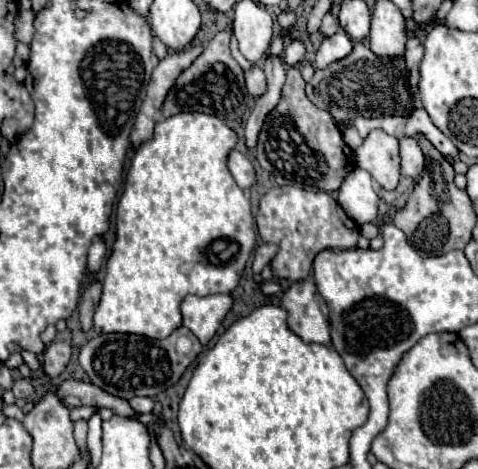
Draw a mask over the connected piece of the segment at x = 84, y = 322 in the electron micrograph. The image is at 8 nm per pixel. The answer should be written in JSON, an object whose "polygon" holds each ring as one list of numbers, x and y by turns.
{"polygon":[[93,279,87,289,81,295,81,303,79,303,79,317,81,317,81,327,83,331,89,331,93,325,93,311,99,303,101,297,101,283,97,279]]}

